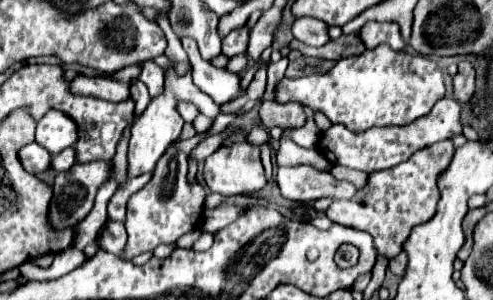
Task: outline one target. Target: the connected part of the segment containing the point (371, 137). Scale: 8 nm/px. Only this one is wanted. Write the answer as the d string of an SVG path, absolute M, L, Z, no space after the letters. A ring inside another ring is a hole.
M443 98L439 104L435 104L433 112L423 116L423 120L415 120L415 124L409 124L407 128L371 128L367 132L347 132L341 124L333 124L321 138L319 150L327 160L333 164L341 164L353 170L361 172L377 172L393 168L405 160L409 160L417 150L427 148L439 140L449 140L463 132L461 124L461 106L453 98Z

